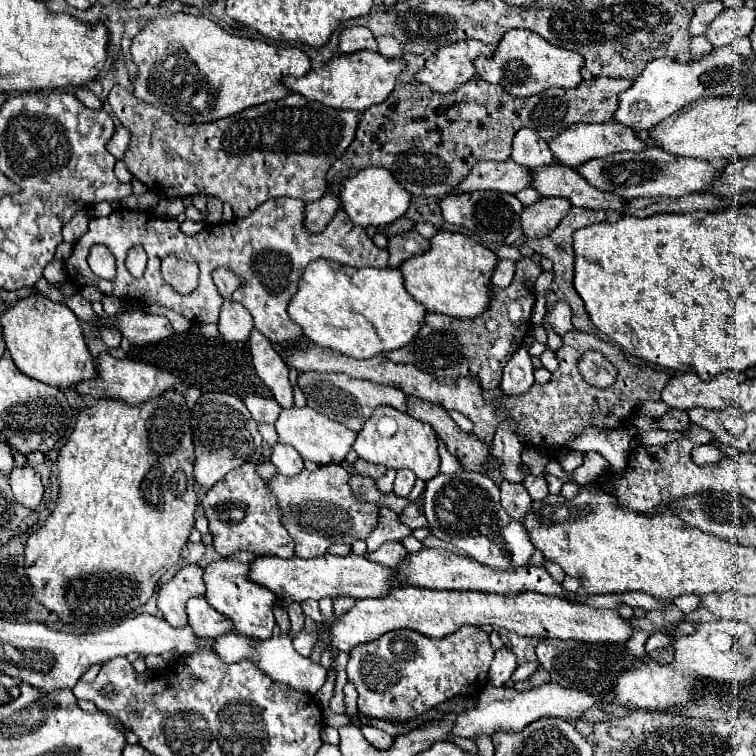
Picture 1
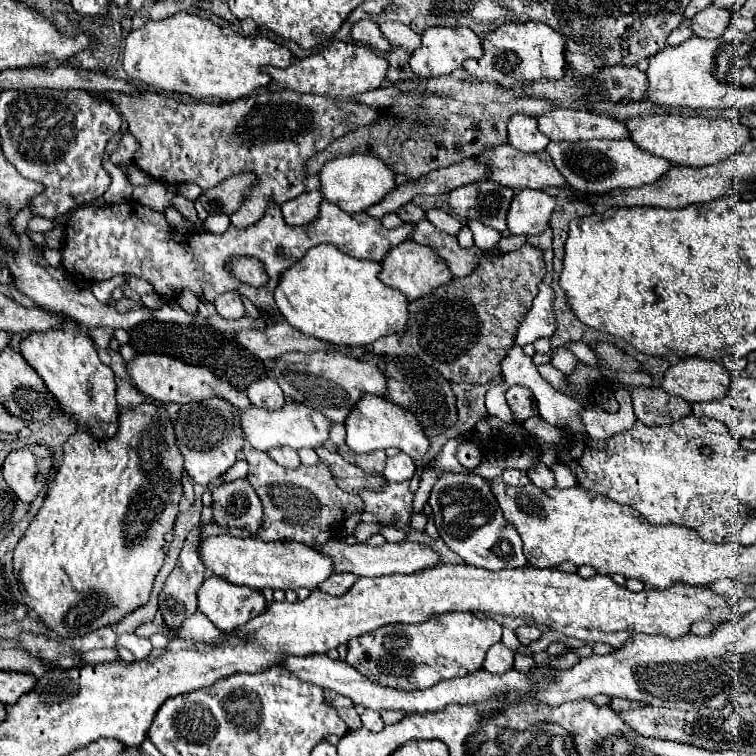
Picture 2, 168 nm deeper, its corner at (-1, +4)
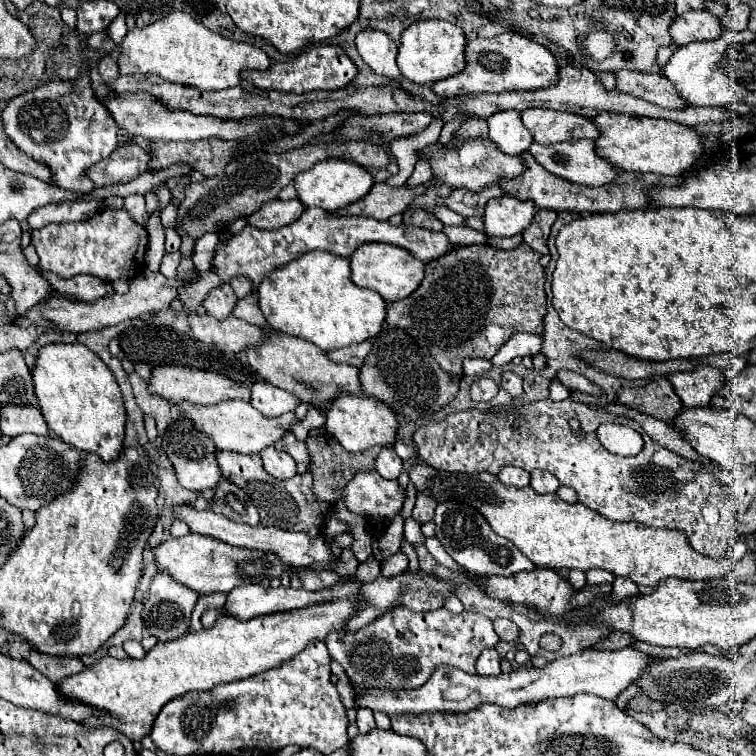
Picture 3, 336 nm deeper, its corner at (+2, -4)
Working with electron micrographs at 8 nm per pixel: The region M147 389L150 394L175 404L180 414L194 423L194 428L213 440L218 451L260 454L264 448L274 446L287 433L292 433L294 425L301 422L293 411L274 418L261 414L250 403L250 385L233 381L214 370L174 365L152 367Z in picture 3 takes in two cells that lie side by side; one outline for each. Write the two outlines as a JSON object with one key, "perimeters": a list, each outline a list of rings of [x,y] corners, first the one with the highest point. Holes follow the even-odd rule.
{"perimeters":[[[[162,365],[152,367],[151,376],[147,380],[147,389],[150,394],[175,405],[185,402],[201,406],[214,406],[220,402],[233,399],[250,402],[250,385],[233,381],[214,370],[183,366]]],[[[228,400],[214,406],[201,406],[193,403],[176,404],[180,414],[194,423],[194,428],[205,432],[213,440],[218,451],[231,451],[241,454],[260,454],[264,448],[274,446],[277,441],[292,433],[292,428],[301,422],[293,411],[274,418],[268,418],[244,400]]]]}

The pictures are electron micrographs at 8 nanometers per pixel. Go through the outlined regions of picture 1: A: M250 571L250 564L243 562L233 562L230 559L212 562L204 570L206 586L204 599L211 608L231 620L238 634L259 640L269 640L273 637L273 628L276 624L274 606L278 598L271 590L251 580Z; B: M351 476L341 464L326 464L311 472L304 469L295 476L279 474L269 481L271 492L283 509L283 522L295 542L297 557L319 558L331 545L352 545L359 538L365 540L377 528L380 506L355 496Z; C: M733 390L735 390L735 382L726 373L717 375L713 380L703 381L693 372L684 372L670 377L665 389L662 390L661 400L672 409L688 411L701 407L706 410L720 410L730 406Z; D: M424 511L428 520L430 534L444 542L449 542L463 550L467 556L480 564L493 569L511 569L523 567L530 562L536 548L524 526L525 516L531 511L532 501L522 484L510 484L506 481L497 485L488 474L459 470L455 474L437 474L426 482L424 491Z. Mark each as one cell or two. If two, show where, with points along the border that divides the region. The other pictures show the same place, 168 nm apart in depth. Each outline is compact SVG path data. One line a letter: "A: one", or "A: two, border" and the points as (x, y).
A: one
B: one
C: one
D: two, border (499, 486), (500, 505), (512, 519), (523, 523)

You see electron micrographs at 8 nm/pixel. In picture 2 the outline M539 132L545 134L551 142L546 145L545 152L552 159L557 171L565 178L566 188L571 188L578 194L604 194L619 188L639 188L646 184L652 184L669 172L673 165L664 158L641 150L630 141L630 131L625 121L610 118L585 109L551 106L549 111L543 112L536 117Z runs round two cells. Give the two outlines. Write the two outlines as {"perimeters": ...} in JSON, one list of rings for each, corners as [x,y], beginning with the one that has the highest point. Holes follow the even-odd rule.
{"perimeters":[[[[551,106],[549,111],[539,114],[536,120],[539,132],[545,134],[550,141],[630,138],[625,121],[585,109]]],[[[629,139],[551,141],[546,145],[545,152],[557,171],[564,176],[566,188],[571,188],[580,195],[604,194],[619,188],[639,188],[656,182],[673,167],[668,160],[641,150]]]]}

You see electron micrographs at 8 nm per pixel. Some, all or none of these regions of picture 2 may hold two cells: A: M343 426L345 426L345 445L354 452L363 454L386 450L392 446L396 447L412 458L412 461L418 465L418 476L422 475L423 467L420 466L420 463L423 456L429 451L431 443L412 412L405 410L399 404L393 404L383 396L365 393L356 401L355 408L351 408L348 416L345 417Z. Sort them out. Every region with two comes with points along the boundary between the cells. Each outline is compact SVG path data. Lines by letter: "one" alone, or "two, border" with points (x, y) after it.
A: one

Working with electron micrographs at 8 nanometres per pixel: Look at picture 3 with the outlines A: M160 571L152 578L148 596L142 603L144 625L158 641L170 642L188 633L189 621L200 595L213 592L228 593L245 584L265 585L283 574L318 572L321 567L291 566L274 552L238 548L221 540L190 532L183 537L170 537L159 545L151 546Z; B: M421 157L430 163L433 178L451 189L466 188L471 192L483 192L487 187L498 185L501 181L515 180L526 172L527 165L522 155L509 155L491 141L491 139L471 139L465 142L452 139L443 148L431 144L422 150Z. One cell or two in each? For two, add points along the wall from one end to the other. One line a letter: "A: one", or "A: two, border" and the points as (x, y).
A: two, border (160, 571), (163, 570), (171, 578), (190, 587), (199, 595)
B: one

